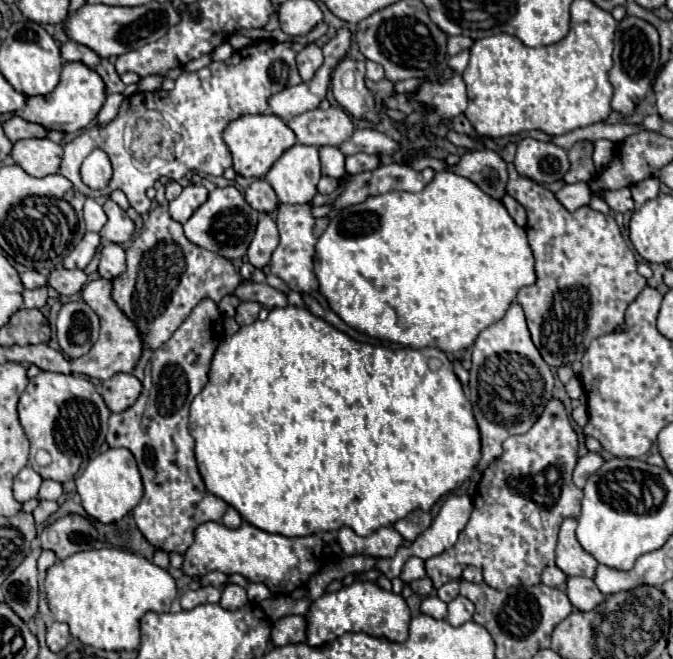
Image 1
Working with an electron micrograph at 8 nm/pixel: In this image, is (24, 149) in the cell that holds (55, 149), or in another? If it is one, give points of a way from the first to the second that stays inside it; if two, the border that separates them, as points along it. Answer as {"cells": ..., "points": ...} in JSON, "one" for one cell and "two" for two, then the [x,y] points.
{"cells":"one","points":[[39,154]]}

